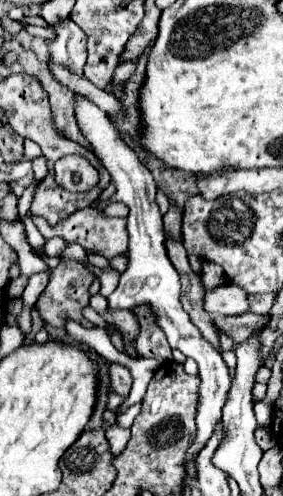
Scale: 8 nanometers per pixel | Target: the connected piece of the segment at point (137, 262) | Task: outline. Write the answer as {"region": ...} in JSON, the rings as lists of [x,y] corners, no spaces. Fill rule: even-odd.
{"region":[[[76,94],[76,118],[80,130],[84,130],[84,136],[88,138],[90,146],[94,148],[94,154],[100,158],[102,166],[110,172],[112,182],[116,186],[116,194],[112,200],[124,202],[130,208],[128,214],[128,234],[130,234],[130,248],[128,248],[128,268],[120,276],[118,288],[108,296],[108,308],[112,310],[132,310],[136,306],[148,304],[154,322],[164,330],[168,344],[176,350],[180,350],[184,356],[194,358],[200,368],[200,404],[196,414],[196,426],[198,436],[196,442],[188,450],[188,458],[192,454],[198,454],[198,450],[204,448],[204,442],[208,442],[216,422],[220,422],[220,410],[224,406],[224,398],[228,396],[228,386],[232,382],[228,368],[220,356],[220,352],[202,338],[200,330],[190,322],[188,314],[184,314],[184,308],[180,304],[180,276],[176,274],[172,262],[168,262],[168,254],[164,250],[164,228],[162,228],[162,214],[158,210],[158,204],[154,200],[156,196],[156,182],[150,174],[150,170],[138,160],[138,156],[124,144],[124,140],[118,136],[112,120],[106,112],[102,112],[94,102],[84,98],[82,94]]]}

